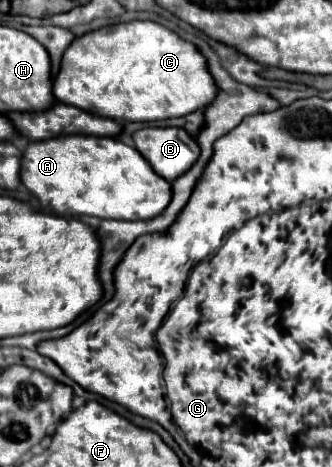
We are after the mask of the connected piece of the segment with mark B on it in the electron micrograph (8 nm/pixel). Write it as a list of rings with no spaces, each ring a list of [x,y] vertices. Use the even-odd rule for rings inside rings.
[[[143,128],[133,134],[135,148],[165,180],[185,174],[201,156],[197,140],[183,128]]]

